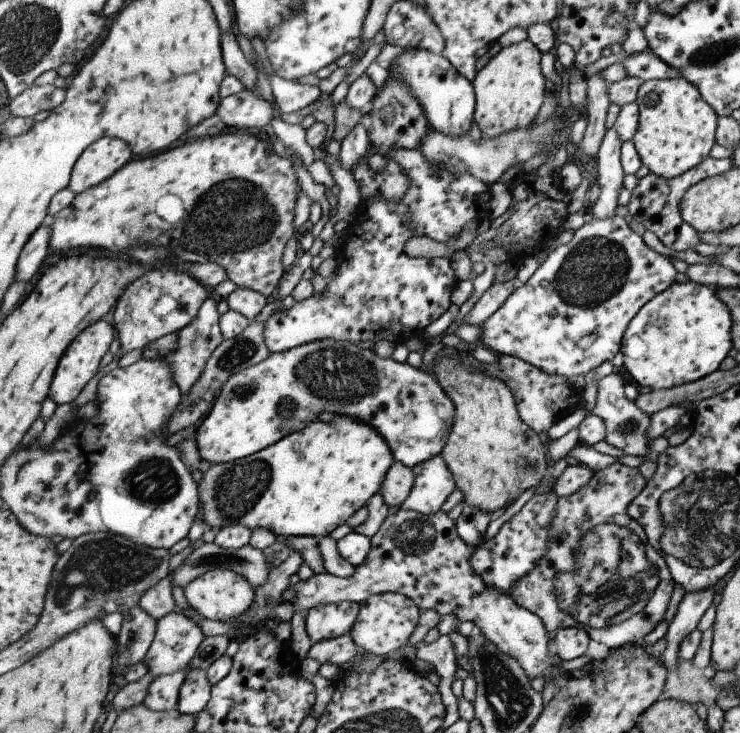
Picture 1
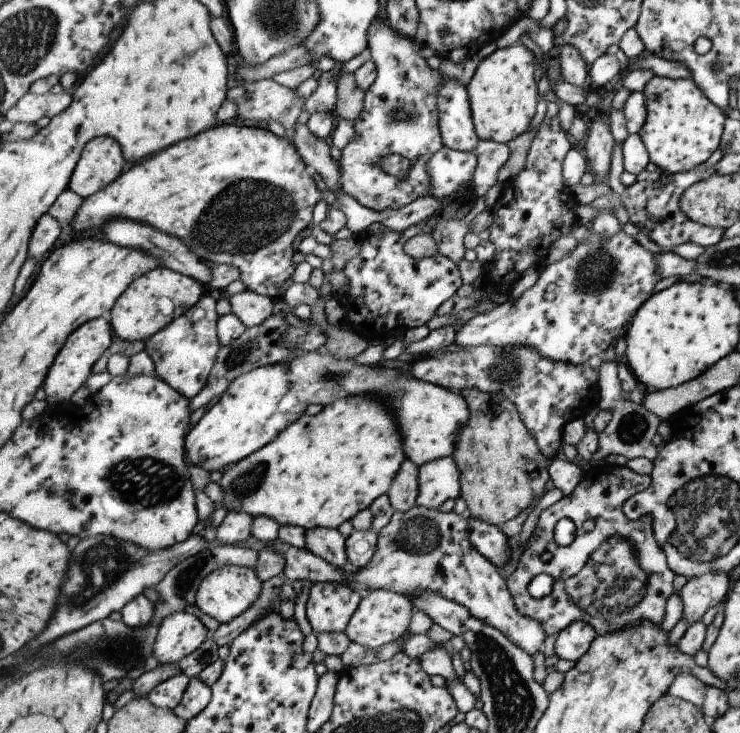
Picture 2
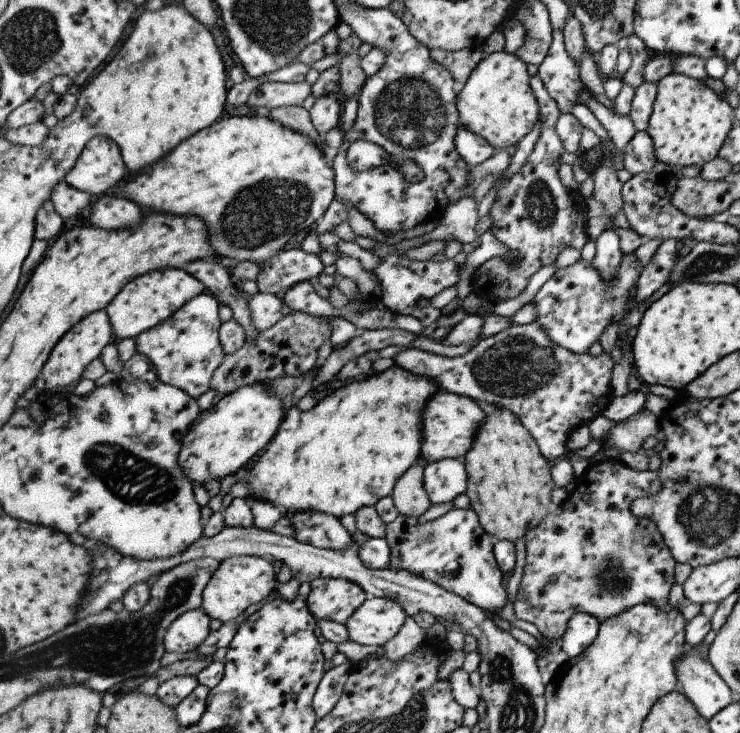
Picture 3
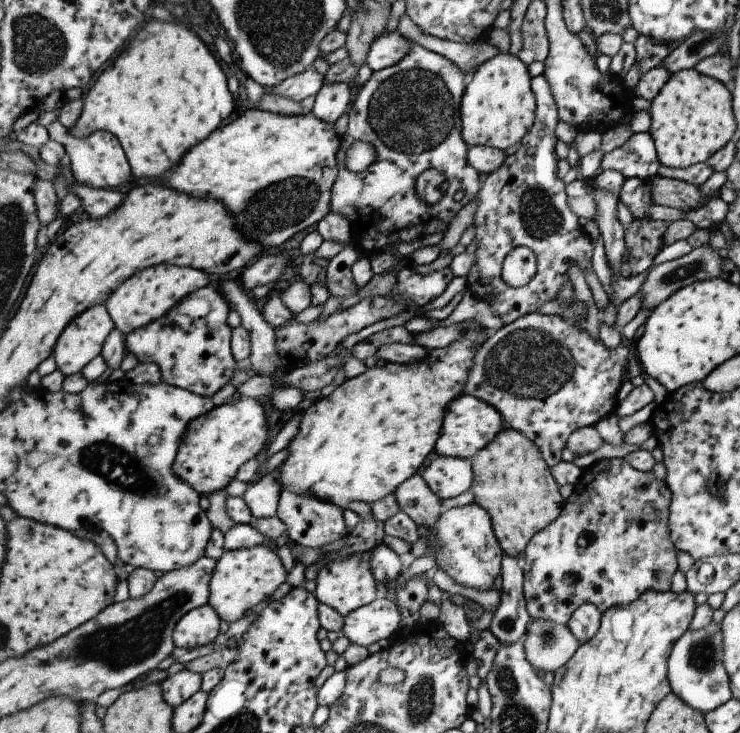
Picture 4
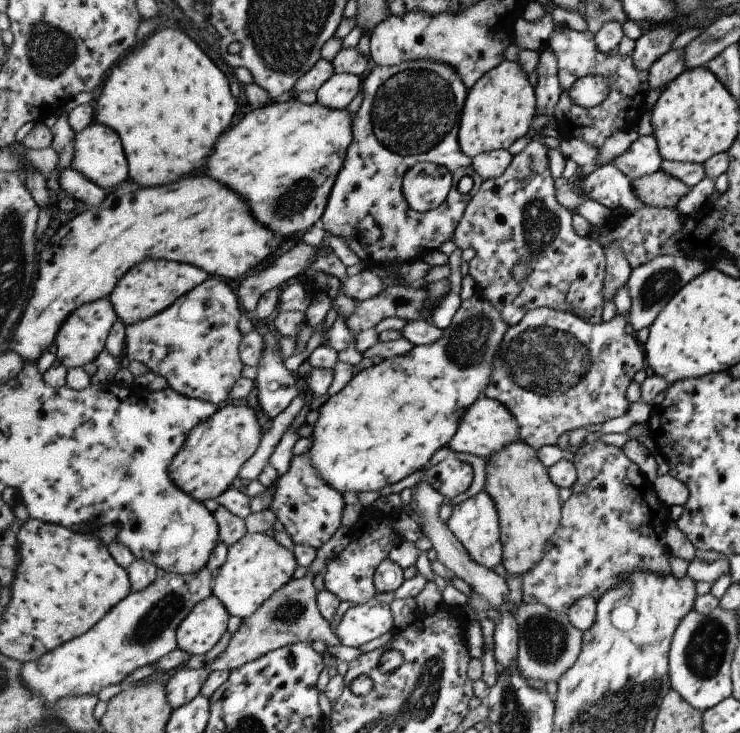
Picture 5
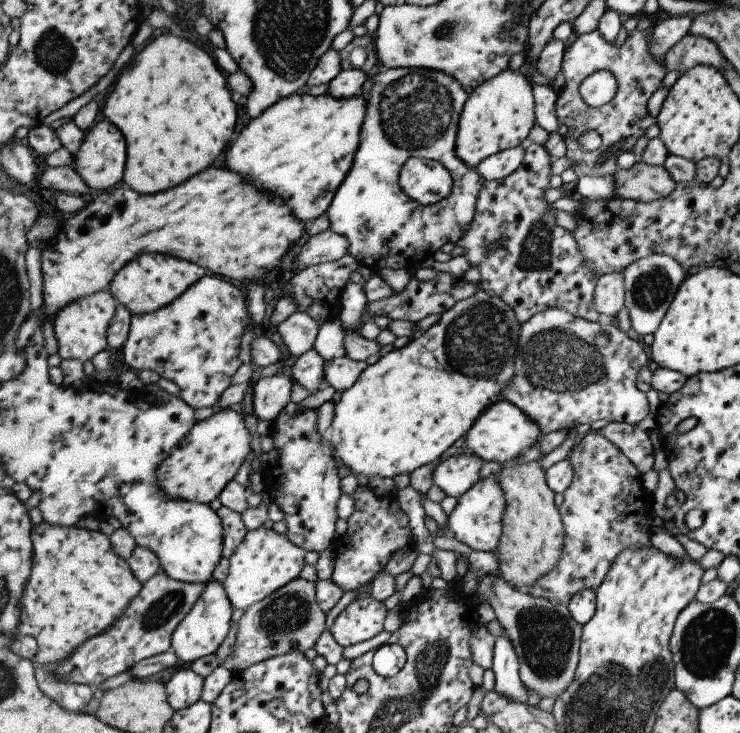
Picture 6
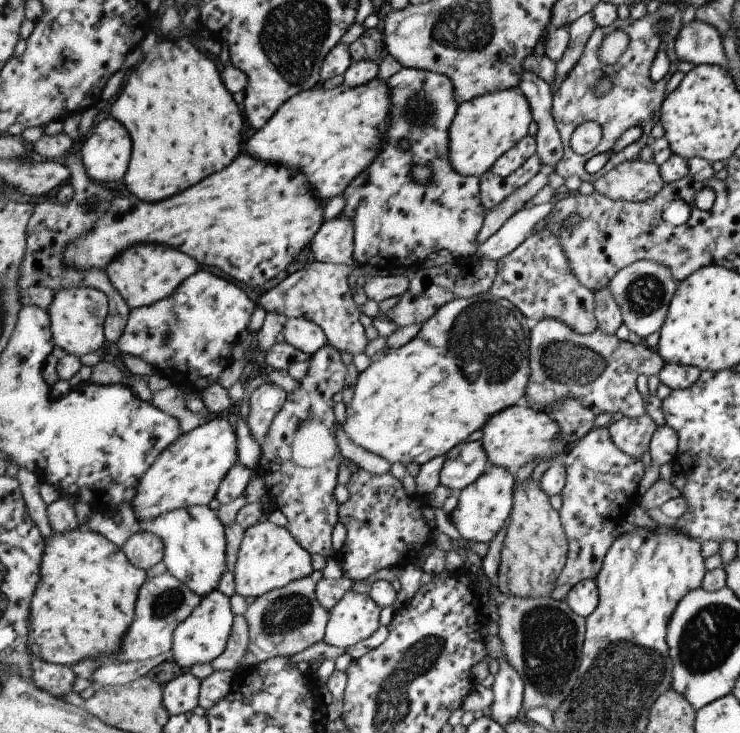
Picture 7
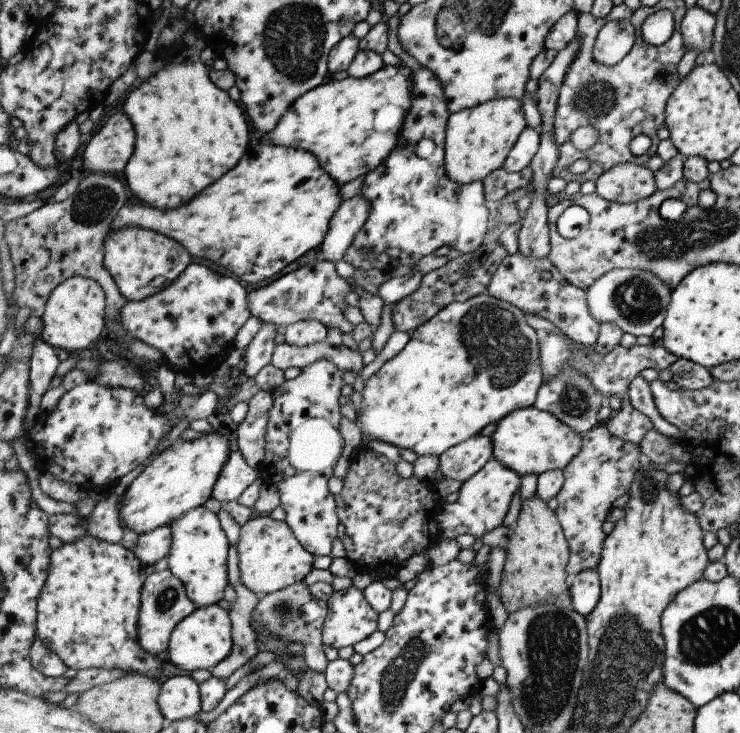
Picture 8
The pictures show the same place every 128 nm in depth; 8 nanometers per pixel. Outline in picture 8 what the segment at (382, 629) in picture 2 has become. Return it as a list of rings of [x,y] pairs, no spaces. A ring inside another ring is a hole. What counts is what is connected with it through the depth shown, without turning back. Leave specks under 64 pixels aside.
[[[355,585],[335,591],[327,602],[328,611],[324,622],[323,640],[324,644],[341,650],[343,646],[355,646],[357,642],[369,638],[377,630],[377,618],[379,613],[367,600],[364,591]]]

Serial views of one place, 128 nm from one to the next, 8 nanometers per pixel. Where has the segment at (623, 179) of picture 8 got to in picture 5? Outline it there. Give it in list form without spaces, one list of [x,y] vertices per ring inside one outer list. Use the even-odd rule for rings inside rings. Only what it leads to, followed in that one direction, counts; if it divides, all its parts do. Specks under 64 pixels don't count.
[[[663,169],[632,182],[634,193],[645,205],[677,207],[692,189]]]

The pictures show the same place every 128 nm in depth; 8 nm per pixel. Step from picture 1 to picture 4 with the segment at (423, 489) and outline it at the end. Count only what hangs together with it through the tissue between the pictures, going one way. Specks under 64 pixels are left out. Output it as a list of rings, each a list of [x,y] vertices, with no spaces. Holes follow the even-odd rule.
[[[438,456],[422,472],[432,491],[442,500],[461,496],[475,484],[474,461],[459,457]]]

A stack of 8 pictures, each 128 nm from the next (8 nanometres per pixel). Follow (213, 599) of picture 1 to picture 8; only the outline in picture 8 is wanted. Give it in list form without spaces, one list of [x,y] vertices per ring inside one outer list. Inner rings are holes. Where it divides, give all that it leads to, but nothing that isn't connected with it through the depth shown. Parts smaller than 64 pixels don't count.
[[[256,514],[240,530],[240,569],[242,581],[259,596],[266,596],[295,583],[303,583],[311,574],[315,555],[301,544],[289,523],[275,520],[271,515]]]

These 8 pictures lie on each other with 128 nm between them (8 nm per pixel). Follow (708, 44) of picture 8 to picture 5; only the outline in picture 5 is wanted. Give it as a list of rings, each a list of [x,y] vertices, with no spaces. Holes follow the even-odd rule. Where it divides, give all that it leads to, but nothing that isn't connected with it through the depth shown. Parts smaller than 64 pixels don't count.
[[[672,48],[649,69],[650,89],[658,89],[659,86],[665,88],[687,69],[686,50]]]

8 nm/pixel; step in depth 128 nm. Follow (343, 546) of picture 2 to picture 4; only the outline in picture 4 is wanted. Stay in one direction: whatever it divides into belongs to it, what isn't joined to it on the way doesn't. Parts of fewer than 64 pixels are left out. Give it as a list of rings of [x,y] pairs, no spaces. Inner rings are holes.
[[[283,489],[277,516],[286,524],[286,538],[304,547],[321,549],[331,541],[335,542],[349,536],[347,524],[343,518],[343,509],[338,504],[313,496],[311,493],[302,495],[293,489]]]

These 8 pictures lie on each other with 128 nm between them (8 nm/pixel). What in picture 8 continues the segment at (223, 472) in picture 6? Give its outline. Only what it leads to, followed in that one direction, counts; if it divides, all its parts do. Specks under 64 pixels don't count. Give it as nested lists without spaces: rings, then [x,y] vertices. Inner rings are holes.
[[[212,431],[191,441],[178,438],[129,485],[122,501],[117,504],[117,518],[140,535],[170,526],[187,512],[203,507],[213,497],[217,479],[231,452],[227,438],[217,432]]]

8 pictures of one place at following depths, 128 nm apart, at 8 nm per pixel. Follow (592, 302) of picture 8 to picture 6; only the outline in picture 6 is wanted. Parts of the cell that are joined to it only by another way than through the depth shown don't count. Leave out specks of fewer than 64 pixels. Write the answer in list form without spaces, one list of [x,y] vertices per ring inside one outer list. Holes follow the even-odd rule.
[[[651,255],[631,264],[623,274],[626,284],[626,306],[630,310],[632,328],[641,336],[654,335],[666,317],[680,284],[689,273],[678,260],[669,255]]]

